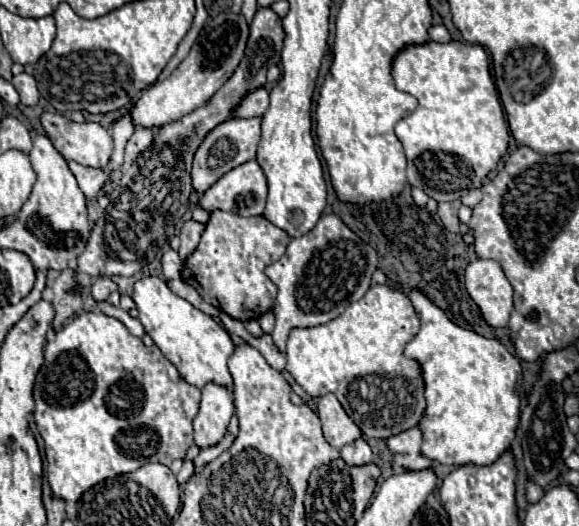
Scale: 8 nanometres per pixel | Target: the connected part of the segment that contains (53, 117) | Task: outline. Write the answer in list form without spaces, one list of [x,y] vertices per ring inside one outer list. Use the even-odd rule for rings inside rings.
[[[44,113],[42,125],[56,149],[70,161],[106,169],[114,153],[112,135],[98,123],[74,123],[60,113]]]

